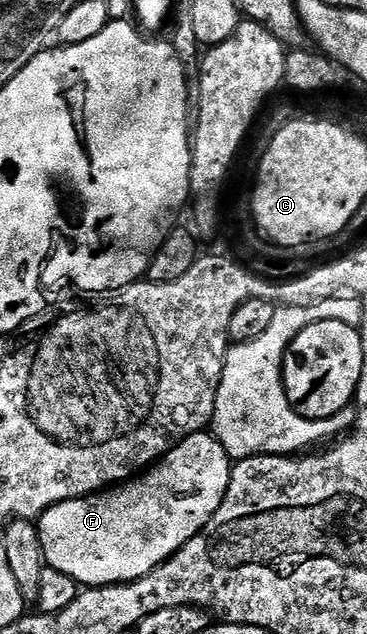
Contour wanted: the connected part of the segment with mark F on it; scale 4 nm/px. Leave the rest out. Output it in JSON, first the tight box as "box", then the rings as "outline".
{"box":[37,431,232,587],"outline":[[[207,431],[194,433],[131,480],[89,497],[78,497],[76,501],[62,501],[49,507],[37,521],[46,568],[65,571],[65,575],[83,587],[120,585],[149,575],[149,571],[168,561],[182,545],[193,539],[193,535],[202,531],[205,523],[209,523],[227,494],[232,468],[231,456],[214,435]]]}

